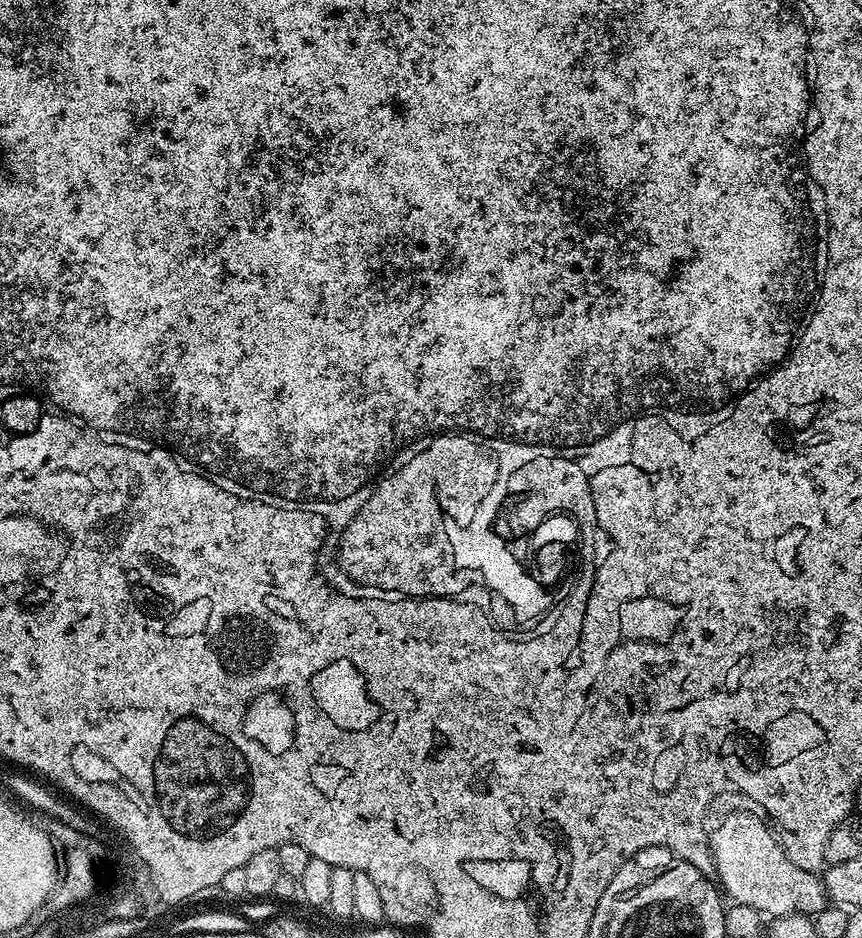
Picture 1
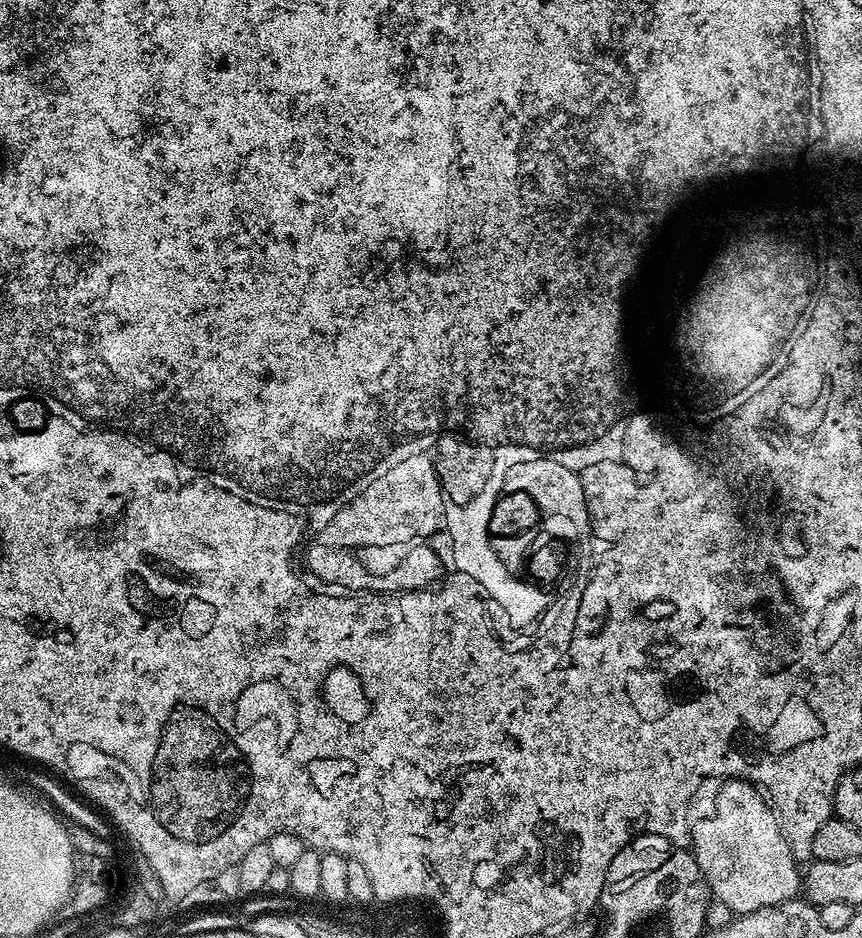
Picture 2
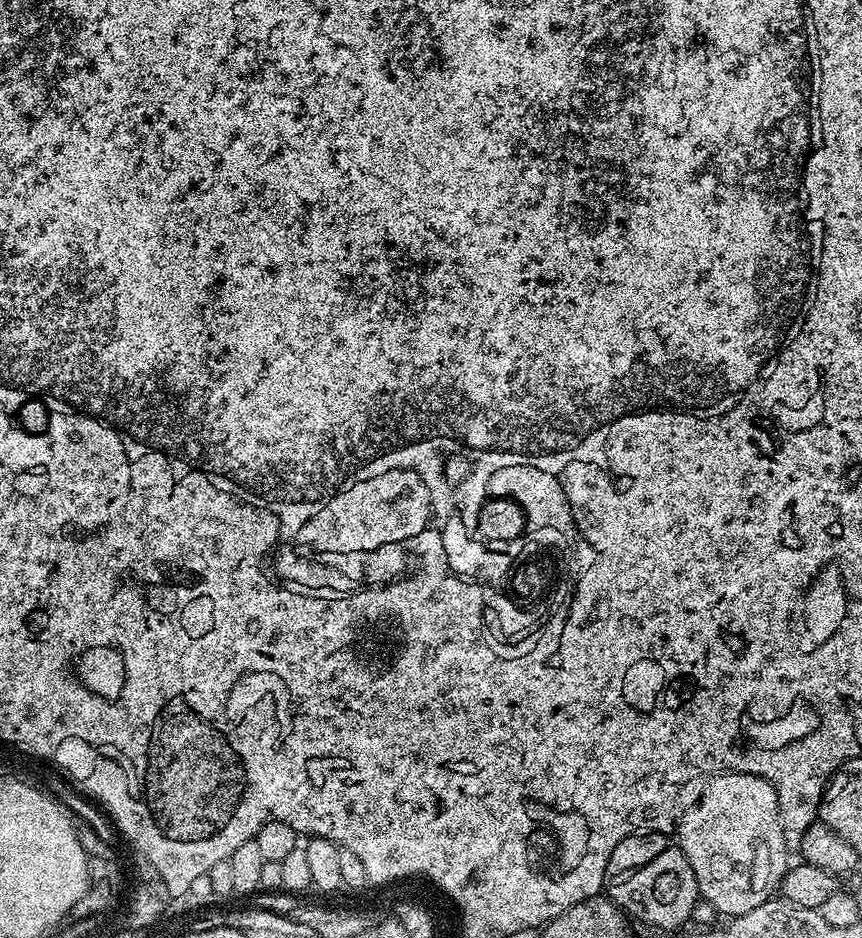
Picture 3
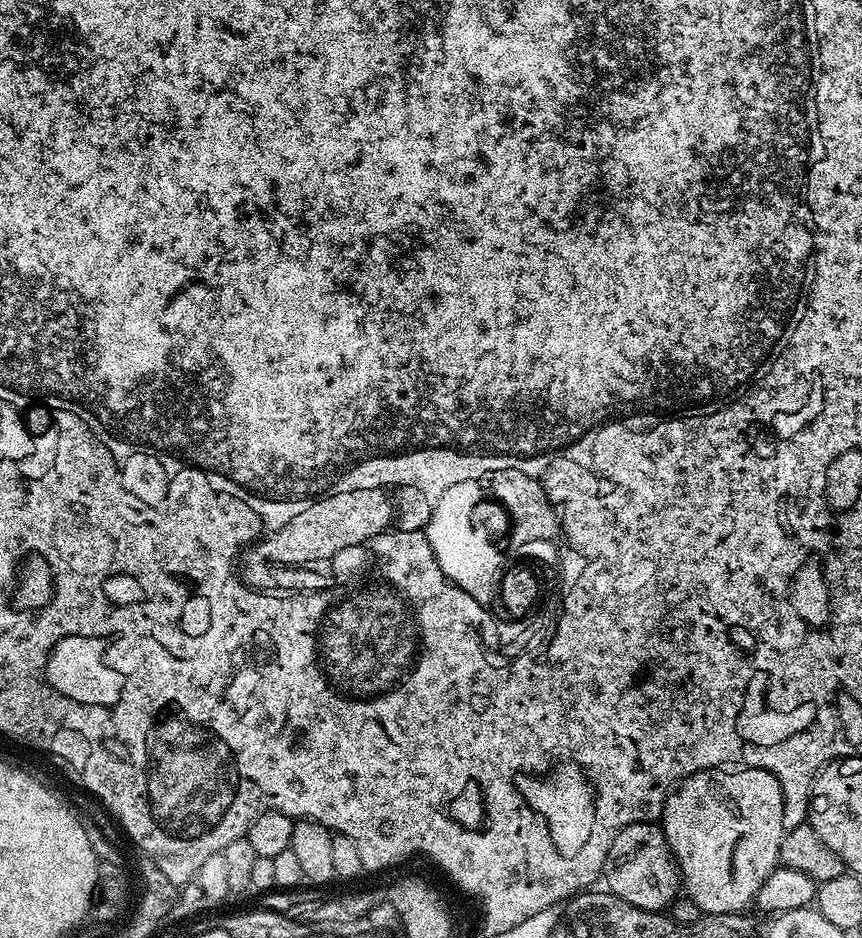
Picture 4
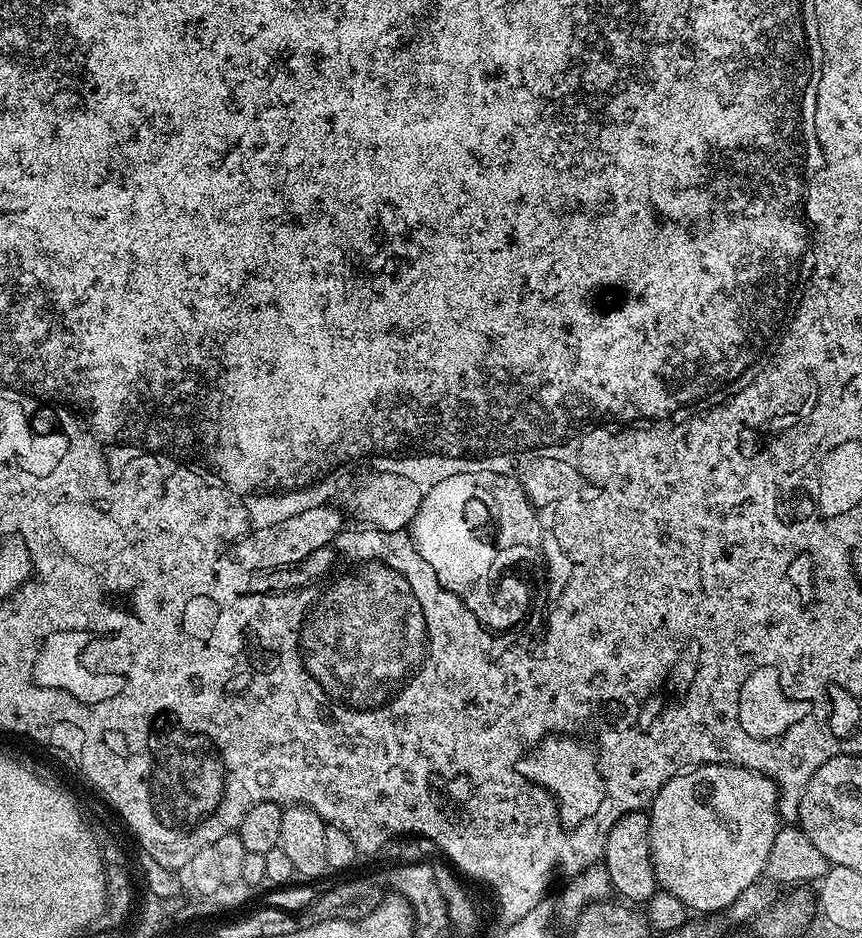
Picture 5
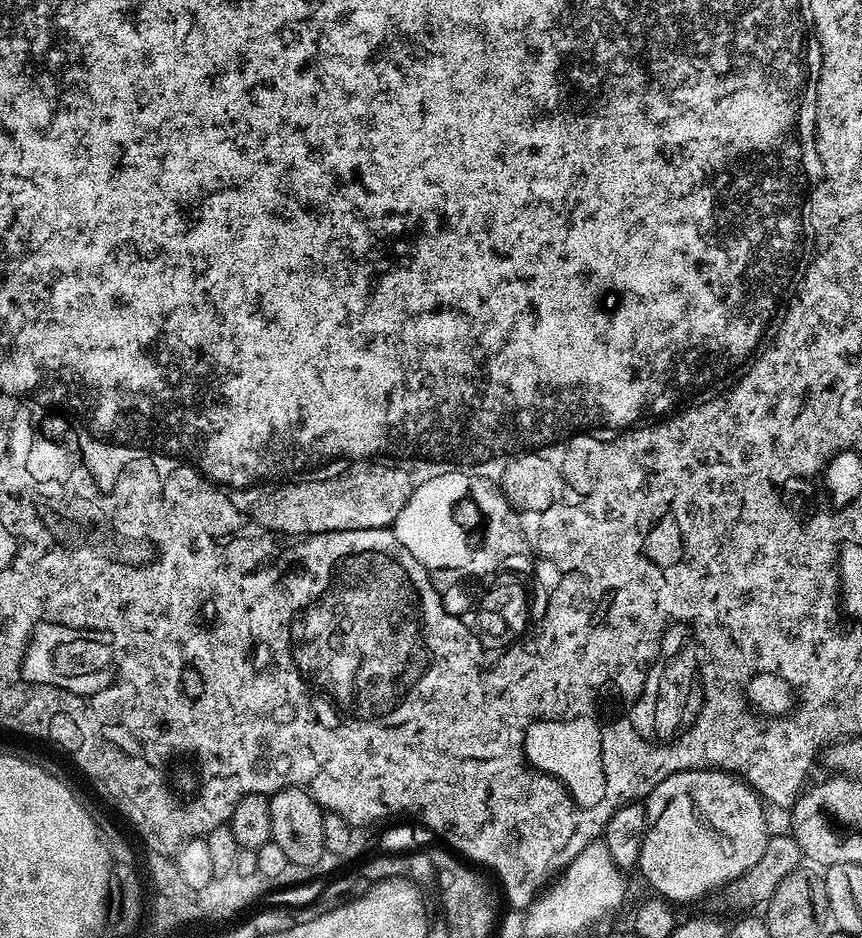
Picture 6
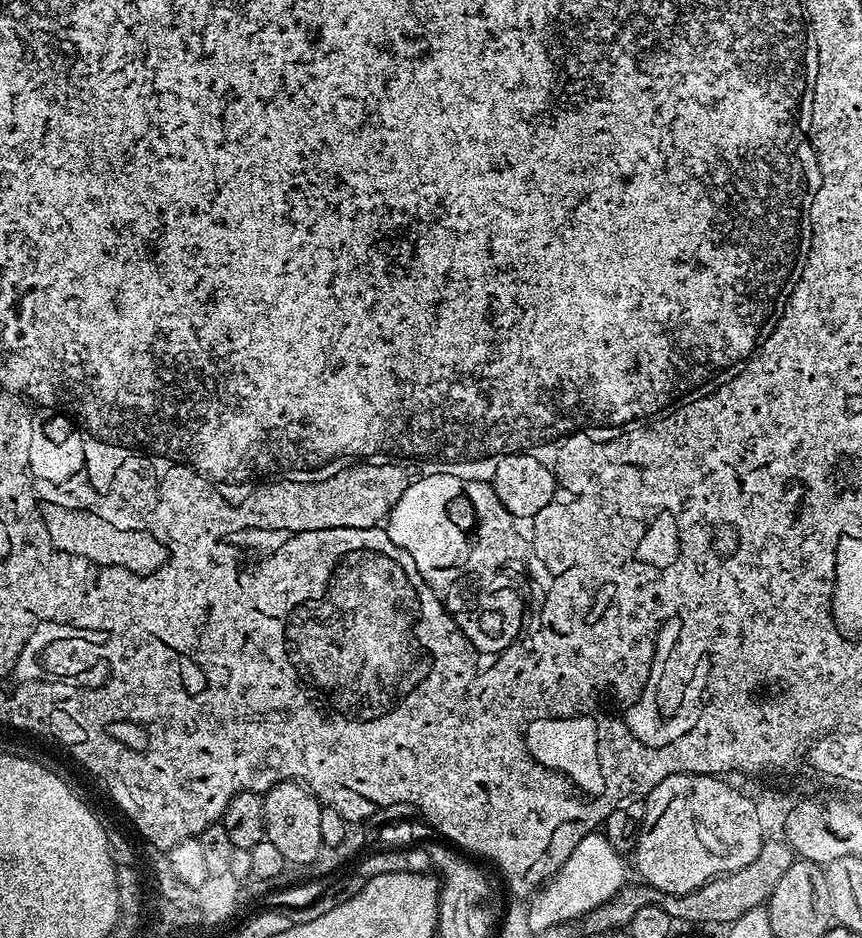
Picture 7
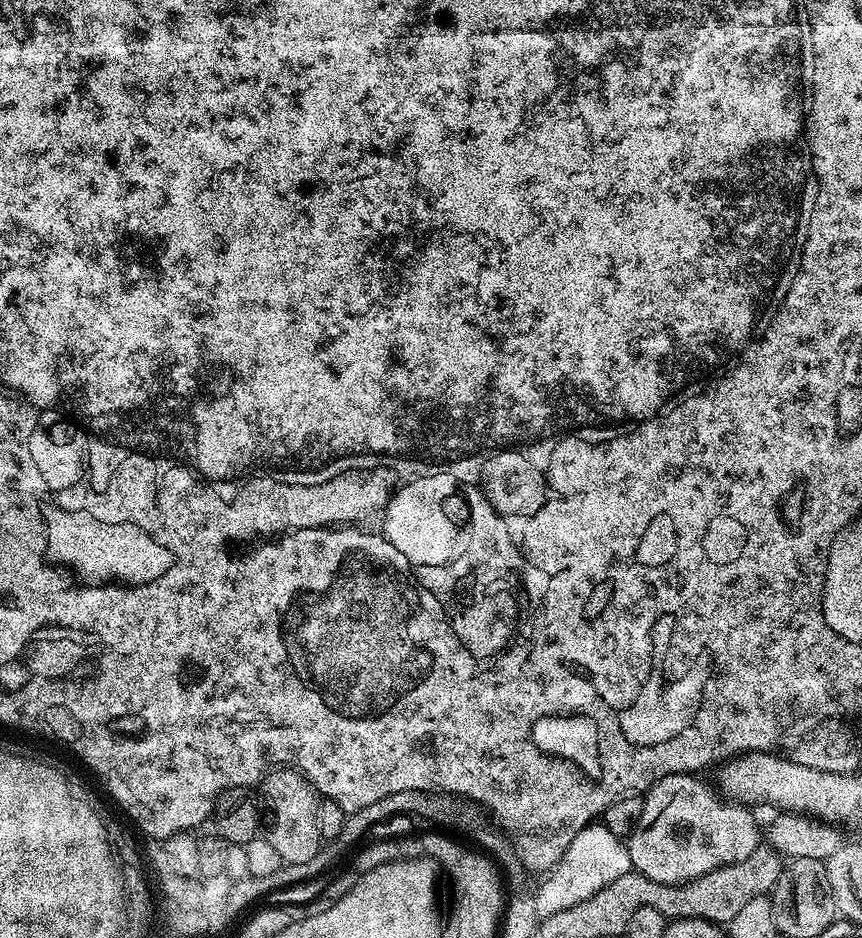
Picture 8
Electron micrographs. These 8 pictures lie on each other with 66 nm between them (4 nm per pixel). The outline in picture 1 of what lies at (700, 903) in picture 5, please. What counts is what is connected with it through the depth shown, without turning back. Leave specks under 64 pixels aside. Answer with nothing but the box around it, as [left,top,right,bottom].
[711,812,830,918]

